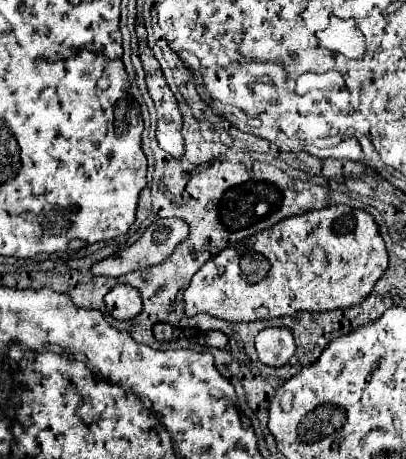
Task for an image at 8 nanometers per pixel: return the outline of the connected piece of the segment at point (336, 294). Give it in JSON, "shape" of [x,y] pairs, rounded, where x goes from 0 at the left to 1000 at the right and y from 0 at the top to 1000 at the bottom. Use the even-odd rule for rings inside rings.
{"shape":[[[820,447],[786,460],[707,473],[613,521],[633,525],[613,534],[584,529],[549,542],[475,599],[470,621],[451,638],[461,691],[515,682],[554,699],[623,699],[623,673],[643,664],[663,673],[667,691],[722,686],[732,678],[850,673],[889,660],[914,638],[958,573],[948,529],[938,516],[929,516],[929,490],[919,473],[855,447]]]}

